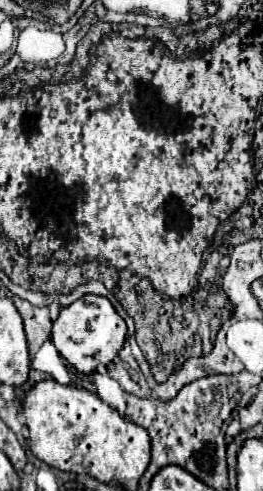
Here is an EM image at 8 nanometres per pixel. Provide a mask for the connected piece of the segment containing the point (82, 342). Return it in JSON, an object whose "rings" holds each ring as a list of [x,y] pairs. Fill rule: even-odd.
{"rings":[[[93,296],[93,302],[81,298],[67,308],[61,308],[59,318],[53,322],[51,342],[59,350],[59,354],[79,372],[93,374],[99,366],[107,366],[119,354],[125,344],[127,326],[125,320],[115,312],[111,302],[101,296]]]}

